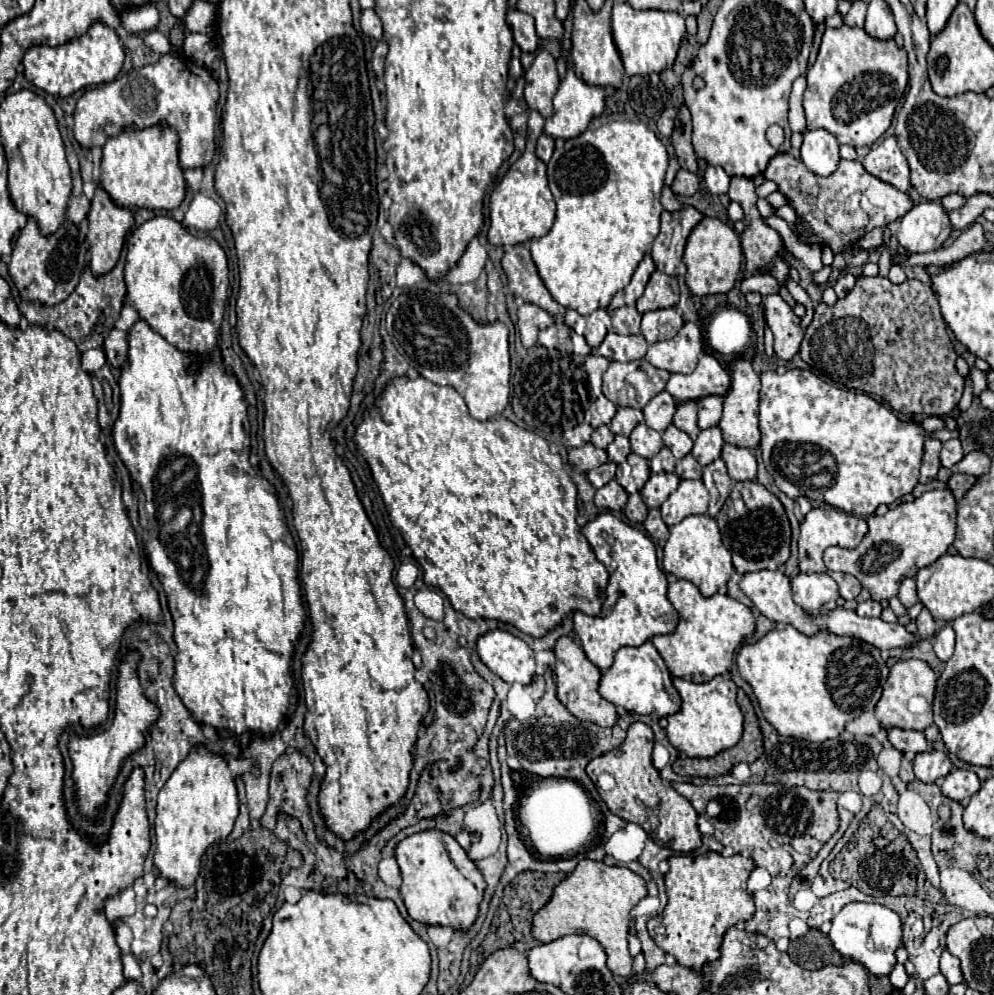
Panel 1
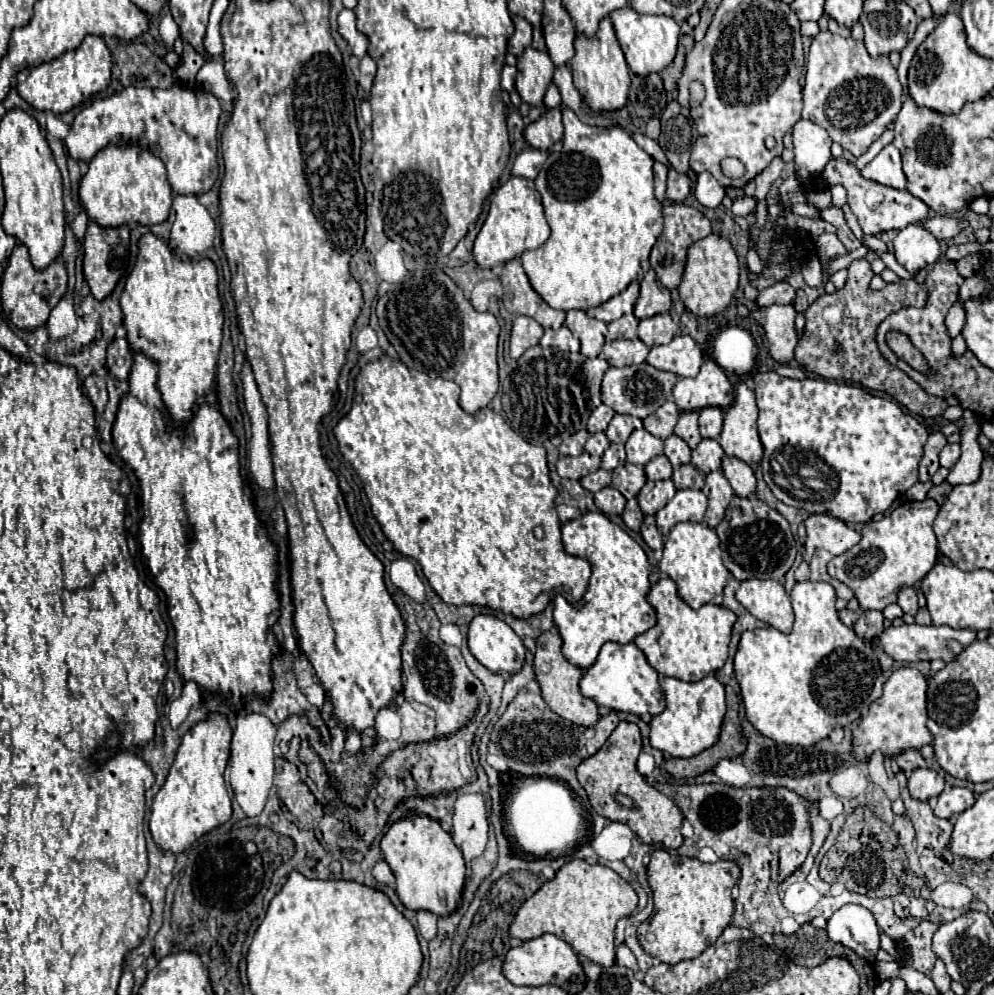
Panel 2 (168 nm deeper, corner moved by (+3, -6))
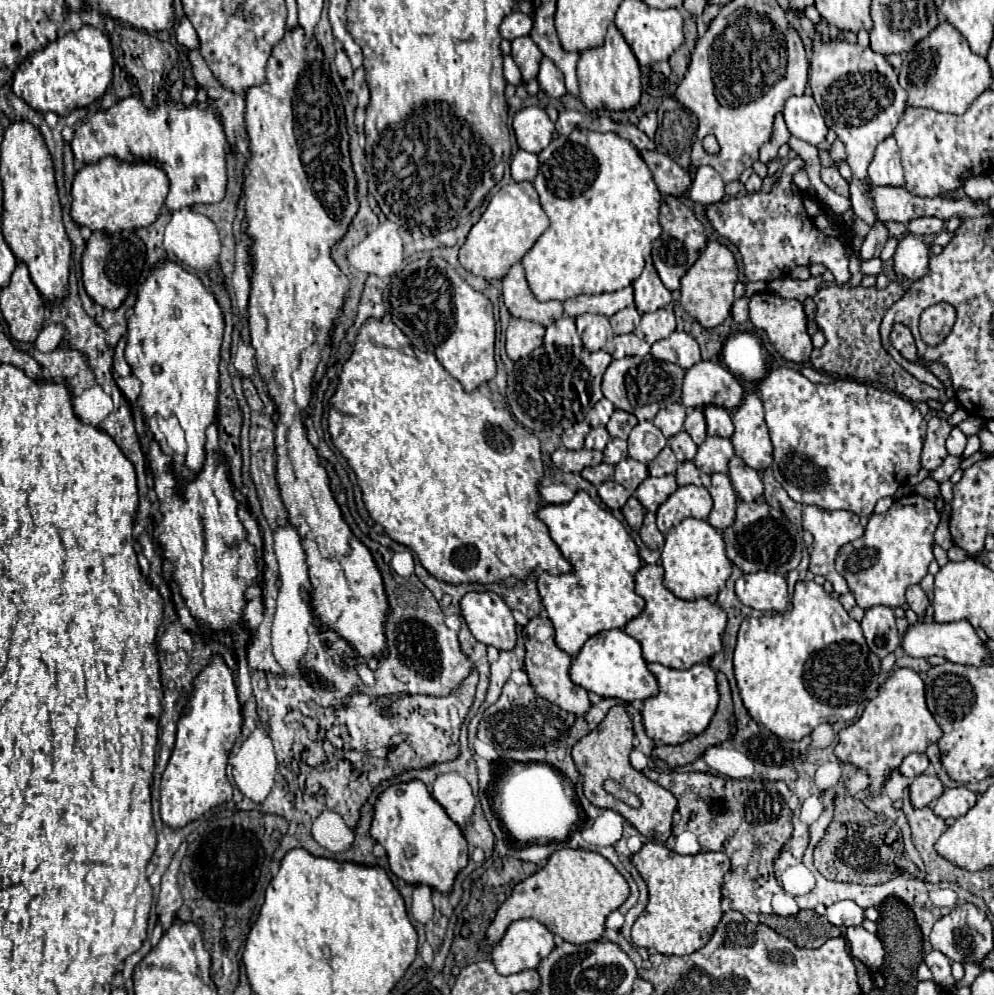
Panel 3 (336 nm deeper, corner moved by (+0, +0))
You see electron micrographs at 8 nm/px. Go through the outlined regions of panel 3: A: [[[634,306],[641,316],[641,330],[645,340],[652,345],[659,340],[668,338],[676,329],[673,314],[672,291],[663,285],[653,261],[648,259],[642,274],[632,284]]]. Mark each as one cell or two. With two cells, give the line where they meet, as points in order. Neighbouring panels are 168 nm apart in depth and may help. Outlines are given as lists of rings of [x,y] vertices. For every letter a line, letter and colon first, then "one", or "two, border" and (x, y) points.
A: two, border (670, 306), (655, 309), (641, 314)

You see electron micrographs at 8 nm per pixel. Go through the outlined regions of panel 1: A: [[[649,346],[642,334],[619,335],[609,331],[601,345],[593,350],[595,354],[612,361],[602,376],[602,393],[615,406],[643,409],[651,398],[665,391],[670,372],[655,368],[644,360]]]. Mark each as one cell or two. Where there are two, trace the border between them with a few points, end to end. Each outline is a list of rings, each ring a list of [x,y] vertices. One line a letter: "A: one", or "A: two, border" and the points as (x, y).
A: two, border (643, 359), (627, 361), (612, 361)

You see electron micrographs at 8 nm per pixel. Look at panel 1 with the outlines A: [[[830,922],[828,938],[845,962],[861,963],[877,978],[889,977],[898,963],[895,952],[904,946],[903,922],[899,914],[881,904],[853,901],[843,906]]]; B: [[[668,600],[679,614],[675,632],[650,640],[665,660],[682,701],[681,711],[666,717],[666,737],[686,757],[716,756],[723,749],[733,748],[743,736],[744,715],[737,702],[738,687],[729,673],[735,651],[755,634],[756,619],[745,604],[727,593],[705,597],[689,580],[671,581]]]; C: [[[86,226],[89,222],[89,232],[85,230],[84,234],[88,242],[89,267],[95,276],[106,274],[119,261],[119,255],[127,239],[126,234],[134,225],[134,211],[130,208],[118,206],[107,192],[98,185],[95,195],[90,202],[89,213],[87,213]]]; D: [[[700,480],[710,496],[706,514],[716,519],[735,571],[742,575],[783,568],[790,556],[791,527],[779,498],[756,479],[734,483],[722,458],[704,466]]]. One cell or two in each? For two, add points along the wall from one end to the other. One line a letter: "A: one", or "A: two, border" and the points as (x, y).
A: one
B: two, border (728, 674), (715, 675), (709, 681), (701, 683), (682, 677), (673, 677)
C: one
D: two, border (734, 483), (716, 514), (716, 518)

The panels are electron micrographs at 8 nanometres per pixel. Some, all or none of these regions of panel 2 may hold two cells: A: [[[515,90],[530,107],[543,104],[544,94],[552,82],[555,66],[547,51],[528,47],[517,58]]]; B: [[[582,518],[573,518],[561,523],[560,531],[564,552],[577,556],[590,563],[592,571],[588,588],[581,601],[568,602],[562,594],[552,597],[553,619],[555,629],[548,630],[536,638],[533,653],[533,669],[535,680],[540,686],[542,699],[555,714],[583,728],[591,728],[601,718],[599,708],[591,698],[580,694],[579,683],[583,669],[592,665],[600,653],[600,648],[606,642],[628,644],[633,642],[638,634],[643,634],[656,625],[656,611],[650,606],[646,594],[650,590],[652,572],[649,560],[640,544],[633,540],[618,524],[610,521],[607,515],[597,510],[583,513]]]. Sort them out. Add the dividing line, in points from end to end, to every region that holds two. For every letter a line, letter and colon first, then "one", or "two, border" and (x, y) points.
A: one
B: two, border (556, 628), (561, 638), (561, 653), (572, 664), (582, 669)

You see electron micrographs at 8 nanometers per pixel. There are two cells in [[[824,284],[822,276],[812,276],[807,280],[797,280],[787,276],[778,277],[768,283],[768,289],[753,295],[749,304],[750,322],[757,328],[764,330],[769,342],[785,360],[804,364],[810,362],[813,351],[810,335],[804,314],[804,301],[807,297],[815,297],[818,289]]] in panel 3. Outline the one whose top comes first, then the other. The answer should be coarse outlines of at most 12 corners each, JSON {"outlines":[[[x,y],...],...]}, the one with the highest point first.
{"outlines":[[[787,275],[769,282],[767,290],[804,303],[815,297],[822,276],[797,280]],[[771,291],[753,295],[750,322],[785,360],[813,351],[804,303]]]}

